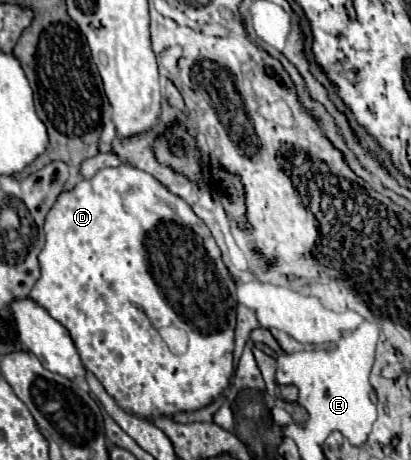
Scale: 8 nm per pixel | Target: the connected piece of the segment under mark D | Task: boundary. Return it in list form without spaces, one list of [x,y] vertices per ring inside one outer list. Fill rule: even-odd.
[[[122,164],[118,168],[102,168],[98,170],[92,178],[78,182],[70,192],[64,192],[58,196],[56,204],[52,206],[52,210],[46,216],[46,224],[44,224],[44,232],[46,232],[46,244],[40,252],[40,270],[42,276],[36,282],[36,286],[30,292],[30,300],[34,300],[38,306],[46,308],[48,314],[58,320],[64,328],[68,328],[84,366],[102,382],[102,386],[106,388],[106,392],[116,400],[116,404],[138,416],[144,420],[150,418],[160,418],[160,416],[174,416],[180,412],[196,412],[206,408],[208,404],[212,404],[216,398],[220,398],[220,394],[224,392],[224,388],[230,382],[230,376],[234,372],[234,328],[236,328],[236,284],[222,260],[222,252],[218,248],[218,244],[214,242],[208,226],[192,212],[192,208],[176,194],[172,194],[166,186],[162,186],[154,176],[150,176],[144,170],[138,170],[134,166]],[[158,326],[176,326],[180,330],[184,330],[188,334],[188,350],[180,356],[176,356],[172,350],[168,350],[166,342],[160,338]]]

